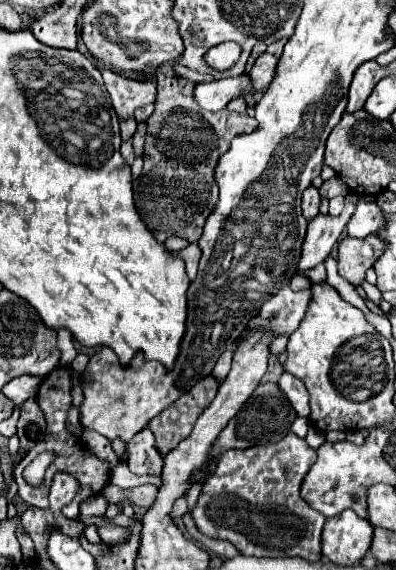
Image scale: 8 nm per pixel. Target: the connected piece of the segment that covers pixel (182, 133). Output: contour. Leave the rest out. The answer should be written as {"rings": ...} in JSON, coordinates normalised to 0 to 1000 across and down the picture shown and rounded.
{"rings":[[[422,107],[396,125],[396,177],[391,177],[391,198],[371,209],[371,240],[366,240],[366,268],[361,268],[361,304],[351,314],[336,318],[336,346],[351,381],[361,384],[366,398],[391,412],[402,426],[412,426],[427,416],[457,416],[477,426],[497,423],[513,409],[513,391],[523,377],[538,370],[548,356],[548,328],[538,318],[538,296],[583,251],[583,244],[604,233],[624,233],[644,226],[644,205],[629,205],[624,198],[593,198],[593,195],[548,195],[528,198],[513,195],[492,174],[482,174],[482,153],[492,153],[487,142],[452,135],[437,125],[442,107]]]}

